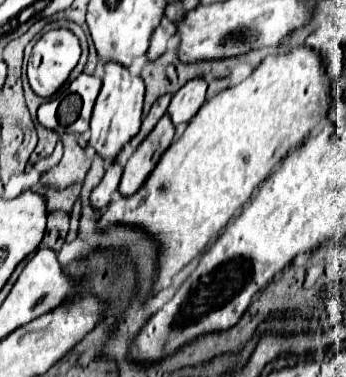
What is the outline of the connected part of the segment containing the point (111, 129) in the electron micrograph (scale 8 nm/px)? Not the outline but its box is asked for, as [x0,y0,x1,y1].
[89,63,145,163]

